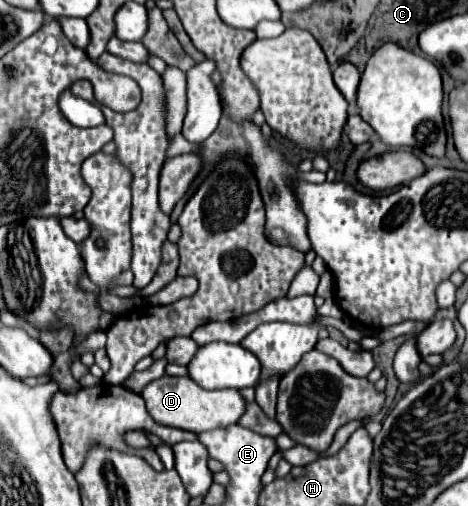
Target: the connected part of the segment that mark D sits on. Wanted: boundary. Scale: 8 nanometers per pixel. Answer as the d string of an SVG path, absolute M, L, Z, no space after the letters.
M164 375L164 377L148 383L140 395L144 397L148 413L152 415L152 419L156 419L156 423L180 427L180 429L192 431L192 433L230 427L230 425L238 423L238 419L244 415L244 409L246 409L246 401L240 395L240 391L236 391L236 389L208 391L204 387L198 387L198 383L192 381L190 377Z

